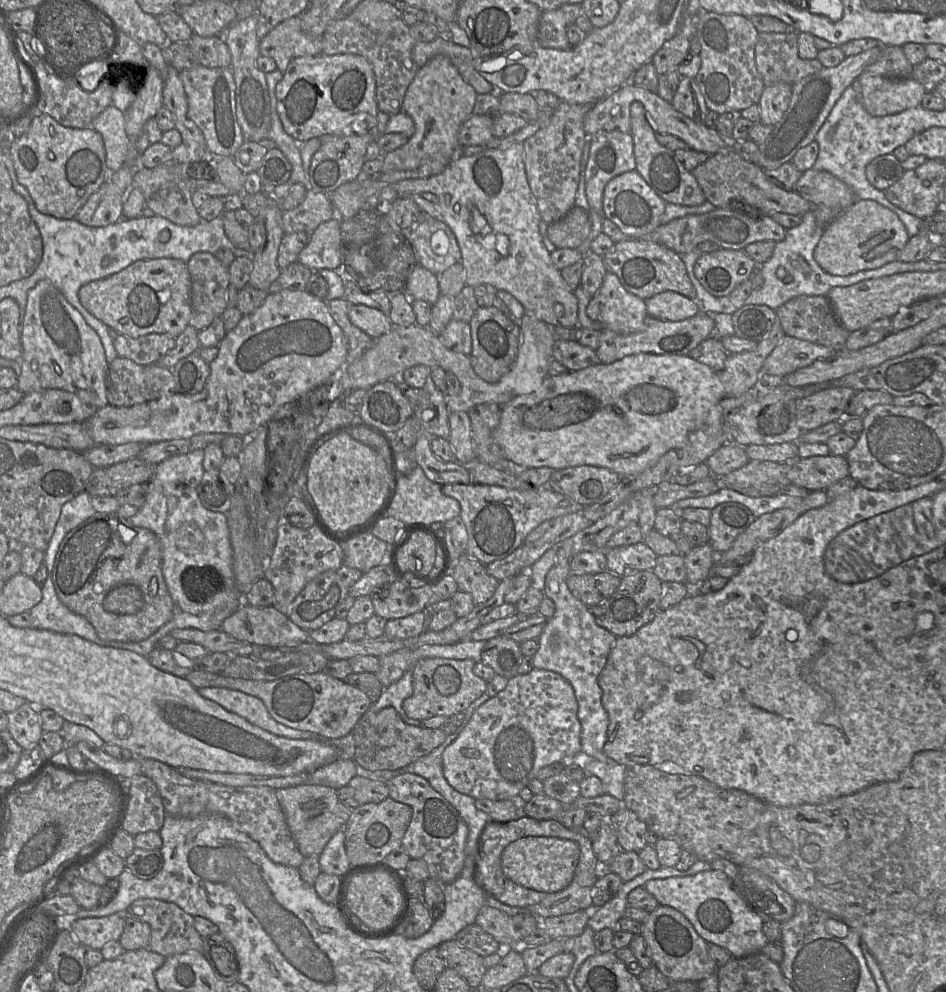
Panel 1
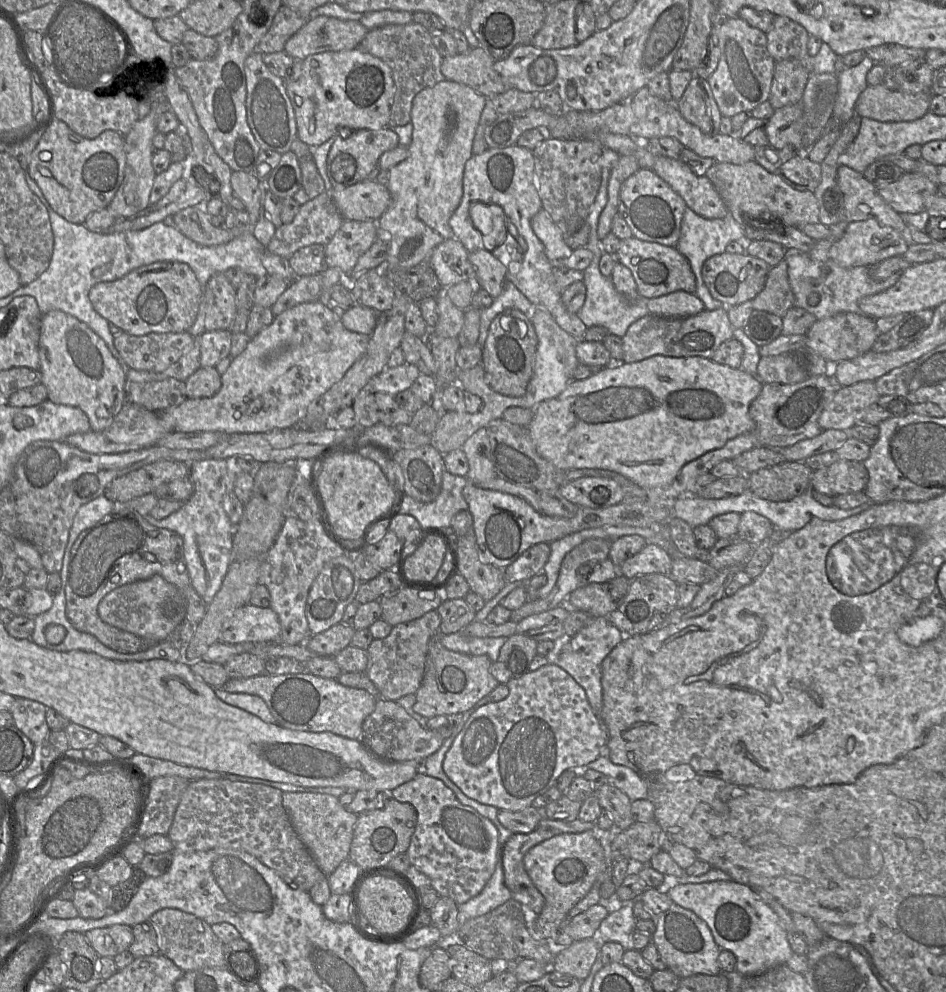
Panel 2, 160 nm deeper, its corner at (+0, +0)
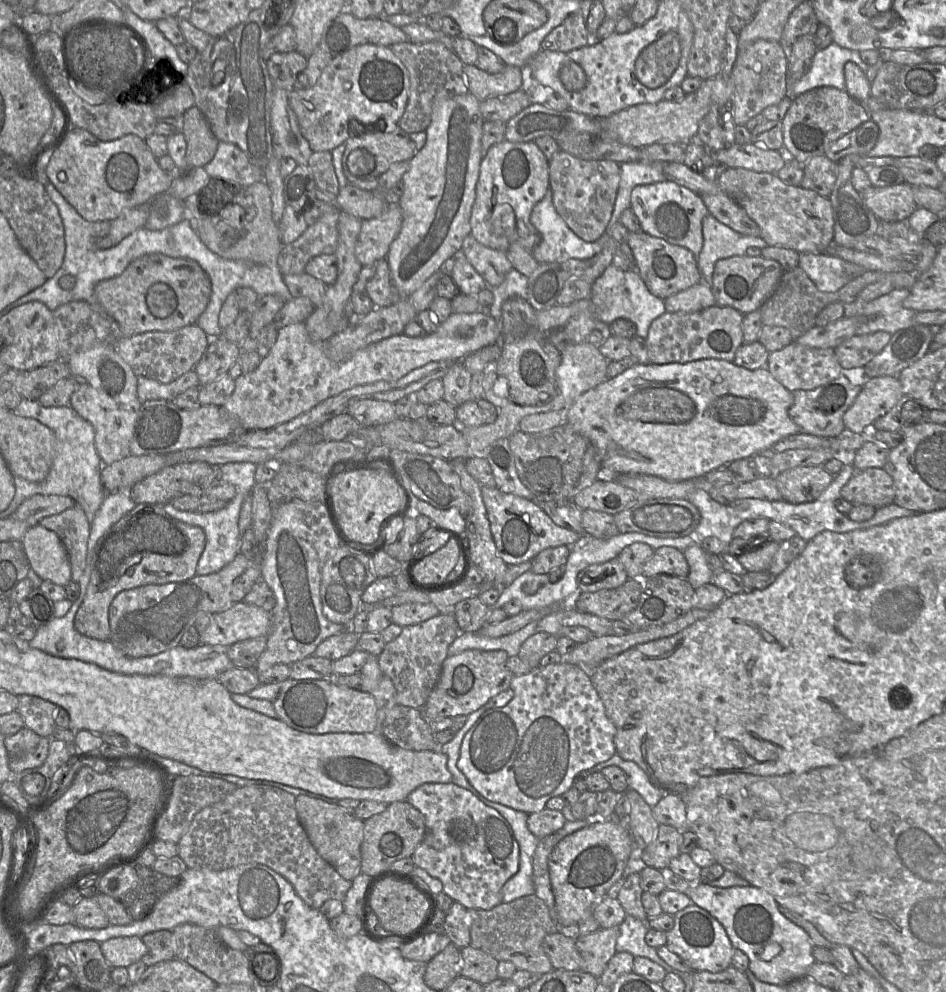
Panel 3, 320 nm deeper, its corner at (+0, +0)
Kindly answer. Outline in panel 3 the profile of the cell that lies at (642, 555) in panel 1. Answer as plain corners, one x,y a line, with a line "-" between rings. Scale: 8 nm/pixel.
661,547
643,565
641,580
660,574
686,579
688,573
689,565
682,551
673,547

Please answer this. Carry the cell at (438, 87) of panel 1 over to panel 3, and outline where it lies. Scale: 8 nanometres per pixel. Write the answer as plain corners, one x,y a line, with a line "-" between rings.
471,93
454,96
433,107
431,122
425,131
426,143
409,160
408,168
401,179
403,193
397,203
402,210
402,225
385,258
389,264
397,300
408,298
439,271
446,260
460,252
464,238
471,232
470,217
482,161
481,137
484,122
480,101

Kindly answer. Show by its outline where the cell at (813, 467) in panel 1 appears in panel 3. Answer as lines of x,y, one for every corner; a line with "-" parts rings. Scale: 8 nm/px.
884,468
856,470
842,487
840,497
853,505
864,504
878,509
894,502
894,481

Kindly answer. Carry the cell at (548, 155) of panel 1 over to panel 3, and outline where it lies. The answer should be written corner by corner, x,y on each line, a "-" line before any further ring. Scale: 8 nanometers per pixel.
559,150
549,161
549,188
555,210
585,242
594,242
607,232
620,179
620,164
612,160
582,160

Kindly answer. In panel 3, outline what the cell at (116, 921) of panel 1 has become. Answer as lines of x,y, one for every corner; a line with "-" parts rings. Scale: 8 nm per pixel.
119,936
100,943
101,951
111,967
128,967
147,953
139,936

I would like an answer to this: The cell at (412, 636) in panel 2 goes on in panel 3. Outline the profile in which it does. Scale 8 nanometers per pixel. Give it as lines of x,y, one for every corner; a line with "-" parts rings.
439,613
426,621
402,627
397,638
385,644
377,656
380,669
391,679
397,704
412,708
423,707
441,674
450,644
459,634
452,613

